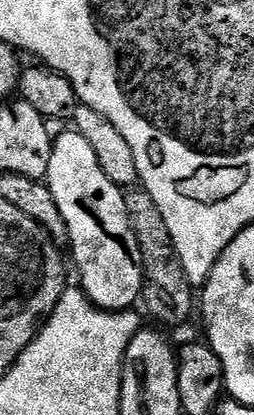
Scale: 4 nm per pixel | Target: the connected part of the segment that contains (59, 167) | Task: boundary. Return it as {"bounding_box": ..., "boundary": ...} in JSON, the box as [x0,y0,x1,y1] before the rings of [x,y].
{"bounding_box":[47,129,144,311],"boundary":[[[68,129],[53,140],[51,165],[47,182],[51,193],[55,197],[55,205],[59,205],[59,213],[63,213],[63,221],[69,230],[68,246],[73,247],[73,263],[81,274],[79,286],[90,301],[105,311],[128,311],[141,299],[143,289],[144,269],[141,264],[139,245],[136,243],[135,233],[128,223],[127,206],[124,204],[126,192],[114,185],[99,169],[99,160],[91,145],[83,141],[83,137],[76,129]]]}

